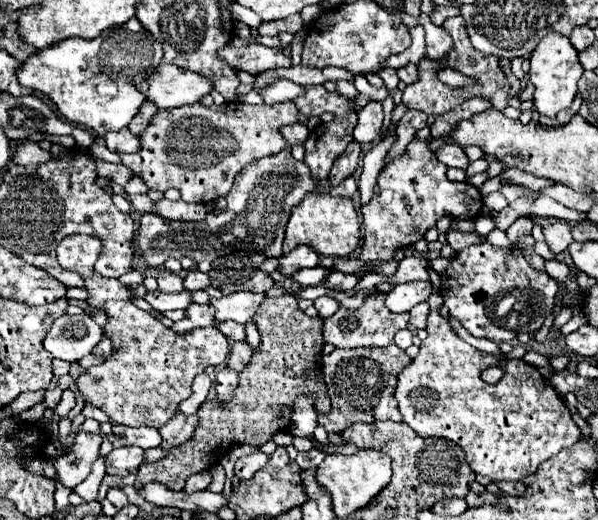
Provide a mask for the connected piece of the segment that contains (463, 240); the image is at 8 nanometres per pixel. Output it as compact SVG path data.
M449 233L449 243L455 251L461 251L463 247L479 243L479 239L477 239L477 233Z

